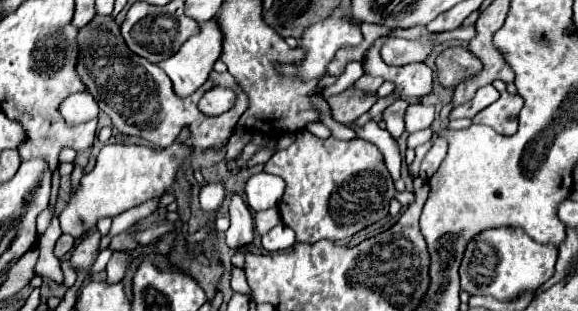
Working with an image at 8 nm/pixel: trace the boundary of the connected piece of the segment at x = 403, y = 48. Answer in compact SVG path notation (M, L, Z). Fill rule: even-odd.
M391 37L383 43L381 47L381 59L387 65L407 65L407 63L417 63L425 61L433 51L433 43L421 43L421 41L407 41L407 39L397 39Z

